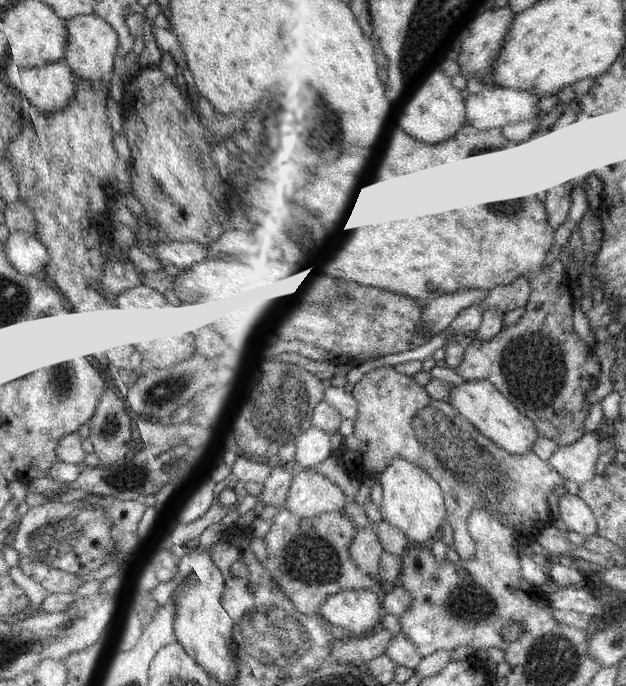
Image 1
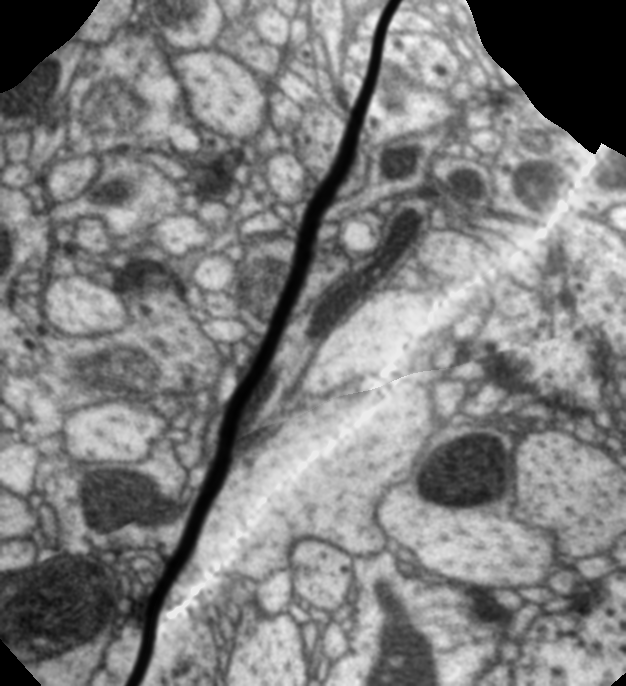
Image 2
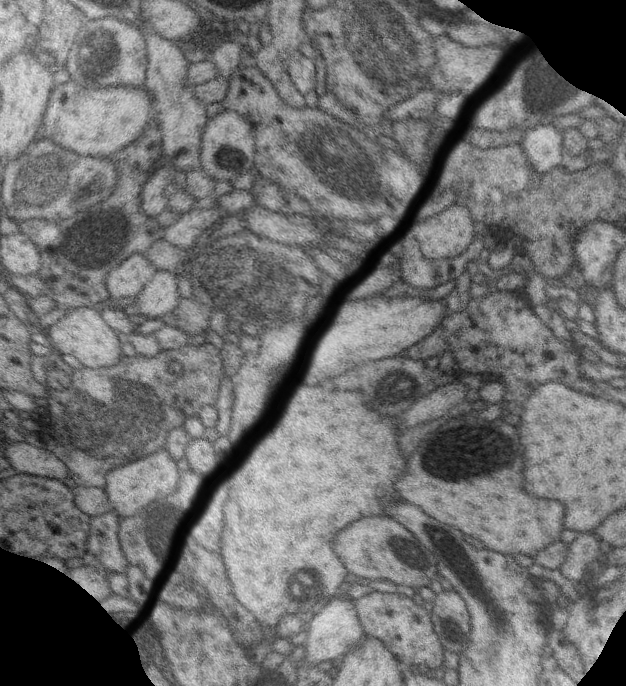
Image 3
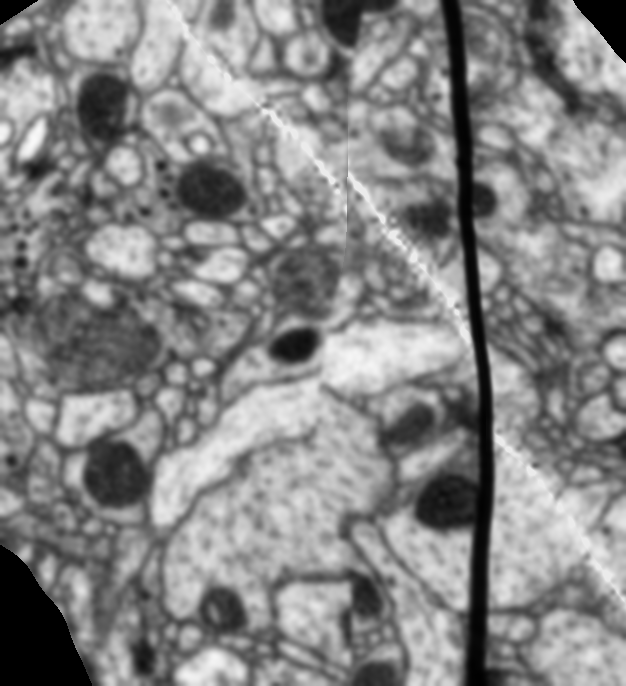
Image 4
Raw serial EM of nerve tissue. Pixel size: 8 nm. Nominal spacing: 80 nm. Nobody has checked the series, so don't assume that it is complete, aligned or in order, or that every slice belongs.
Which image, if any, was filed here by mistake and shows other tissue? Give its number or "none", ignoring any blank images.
none

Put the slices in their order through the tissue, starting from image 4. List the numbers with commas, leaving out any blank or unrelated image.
4, 3, 1, 2

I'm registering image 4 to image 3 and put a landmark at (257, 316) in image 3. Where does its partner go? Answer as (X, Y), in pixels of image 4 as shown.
(300, 311)

